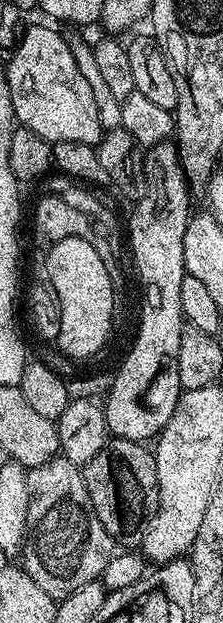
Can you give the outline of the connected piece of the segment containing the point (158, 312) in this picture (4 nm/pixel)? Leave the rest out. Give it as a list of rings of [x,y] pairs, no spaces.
[[[174,142],[159,143],[156,147],[148,147],[145,151],[143,161],[143,174],[145,176],[145,187],[147,183],[147,192],[143,195],[143,200],[135,207],[135,212],[131,215],[131,231],[129,227],[129,246],[132,251],[132,257],[135,262],[135,269],[138,275],[138,286],[143,286],[143,308],[139,311],[139,332],[135,335],[135,344],[131,347],[131,352],[124,358],[122,357],[119,365],[123,368],[123,374],[114,376],[111,381],[111,392],[105,398],[105,410],[107,412],[107,429],[114,438],[117,439],[132,439],[134,443],[143,443],[144,441],[154,440],[165,429],[165,425],[169,421],[169,417],[173,417],[173,409],[177,405],[181,394],[179,385],[179,374],[177,373],[177,353],[181,349],[181,333],[185,326],[185,320],[181,313],[181,281],[185,274],[183,266],[185,265],[185,229],[187,221],[192,214],[191,198],[192,192],[187,186],[187,178],[179,164],[179,148]]]

